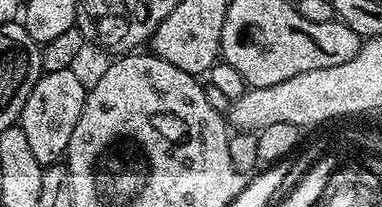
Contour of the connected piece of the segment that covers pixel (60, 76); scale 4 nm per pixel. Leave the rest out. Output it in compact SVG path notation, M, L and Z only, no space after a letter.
M73 69L42 73L31 95L27 95L27 103L21 112L21 130L23 135L27 135L27 143L31 146L35 159L39 159L43 167L58 164L68 154L71 131L75 131L75 123L79 123L79 115L85 106L87 85L75 74Z

